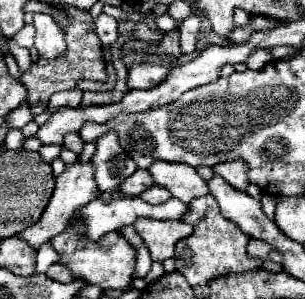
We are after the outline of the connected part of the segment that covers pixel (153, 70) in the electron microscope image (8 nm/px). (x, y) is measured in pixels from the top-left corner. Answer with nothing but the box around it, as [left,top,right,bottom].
[127,63,167,89]

